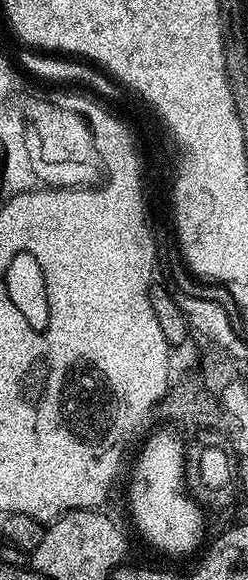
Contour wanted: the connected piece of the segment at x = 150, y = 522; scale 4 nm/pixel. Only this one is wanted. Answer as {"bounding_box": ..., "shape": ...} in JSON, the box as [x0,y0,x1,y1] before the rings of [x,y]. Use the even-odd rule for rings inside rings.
{"bounding_box":[130,436,203,555],"shape":[[[158,436],[142,443],[142,452],[134,463],[134,472],[130,475],[130,515],[138,526],[138,531],[158,551],[166,555],[190,555],[202,541],[203,508],[191,498],[186,489],[186,465],[179,455],[178,443],[169,436]]]}

